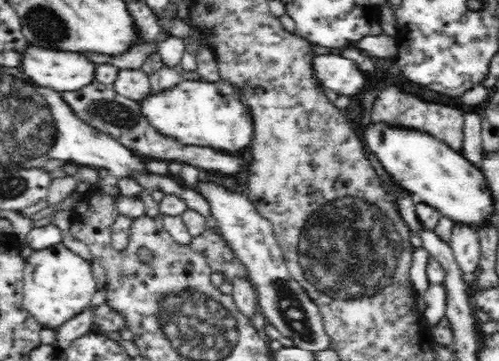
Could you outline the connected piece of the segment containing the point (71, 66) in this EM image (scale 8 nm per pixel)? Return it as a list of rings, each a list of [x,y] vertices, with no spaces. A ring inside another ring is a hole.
[[[28,43],[21,51],[19,67],[22,67],[28,82],[34,86],[52,89],[56,92],[76,91],[94,79],[93,63],[80,52],[52,49],[44,44]]]

